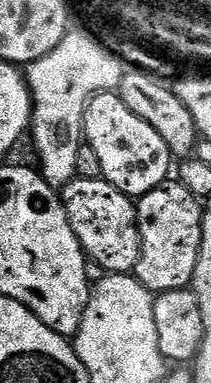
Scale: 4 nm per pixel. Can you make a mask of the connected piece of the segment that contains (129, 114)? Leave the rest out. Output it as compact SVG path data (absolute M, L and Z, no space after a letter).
M119 92L98 93L88 102L84 112L84 141L98 154L98 159L102 162L102 177L109 181L118 191L125 193L127 197L139 199L145 197L150 191L154 191L165 181L169 180L171 171L174 169L174 158L170 147L166 147L166 139L146 123L146 119L138 119L126 103L122 103Z

